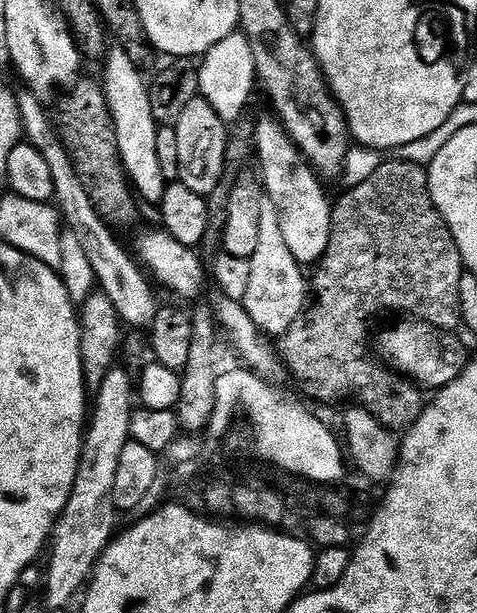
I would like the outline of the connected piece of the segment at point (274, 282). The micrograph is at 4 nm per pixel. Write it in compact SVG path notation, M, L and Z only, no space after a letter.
M265 223L260 226L256 249L247 266L250 277L249 287L242 301L245 310L266 336L285 336L304 314L307 289L301 284L301 266L286 247L285 239L276 224Z

